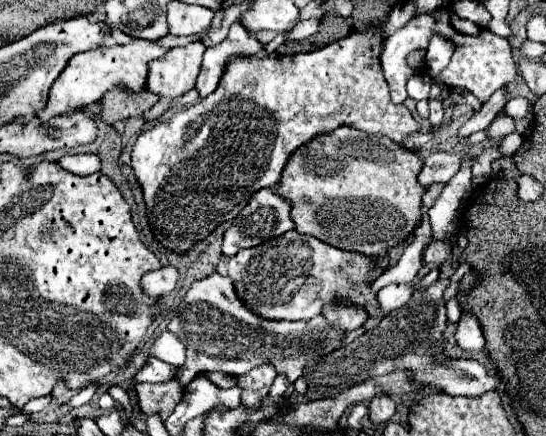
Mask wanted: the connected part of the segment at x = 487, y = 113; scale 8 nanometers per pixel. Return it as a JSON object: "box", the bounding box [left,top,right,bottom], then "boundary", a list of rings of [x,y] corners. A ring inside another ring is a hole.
{"box":[459,87,507,137],"boundary":[[[503,87],[503,89],[497,89],[497,91],[489,97],[489,101],[483,103],[481,111],[479,111],[479,113],[473,113],[473,115],[465,121],[465,125],[463,125],[461,131],[459,131],[459,137],[469,137],[469,135],[475,133],[475,131],[487,129],[489,123],[495,119],[495,115],[503,109],[505,101],[507,101],[507,91],[505,91],[505,87]]]}

